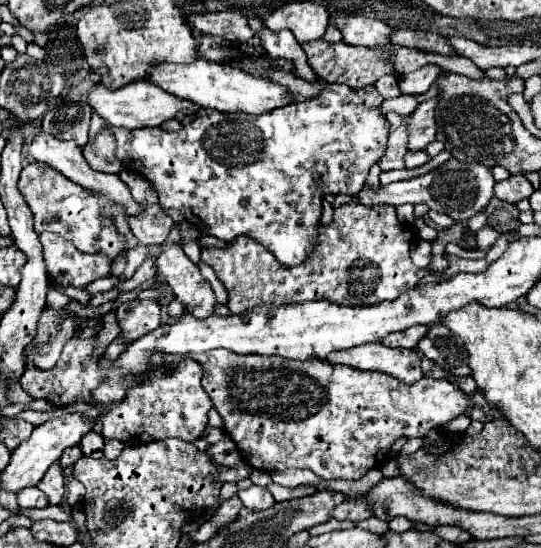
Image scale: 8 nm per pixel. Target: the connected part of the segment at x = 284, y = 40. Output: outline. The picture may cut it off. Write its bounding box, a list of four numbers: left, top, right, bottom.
[257,26,317,82]

